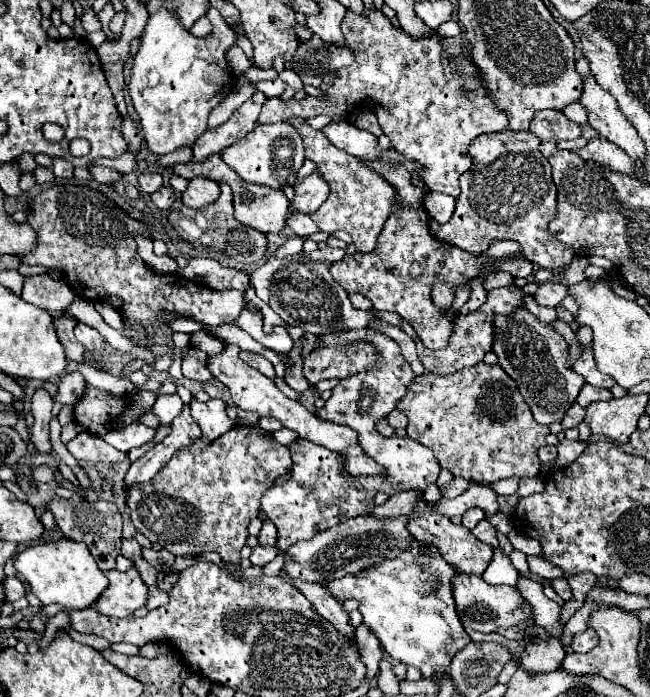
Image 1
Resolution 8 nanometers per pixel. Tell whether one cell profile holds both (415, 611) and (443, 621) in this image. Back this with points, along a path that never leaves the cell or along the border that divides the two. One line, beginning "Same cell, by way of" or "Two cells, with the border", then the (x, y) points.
Same cell, by way of (418, 622)

